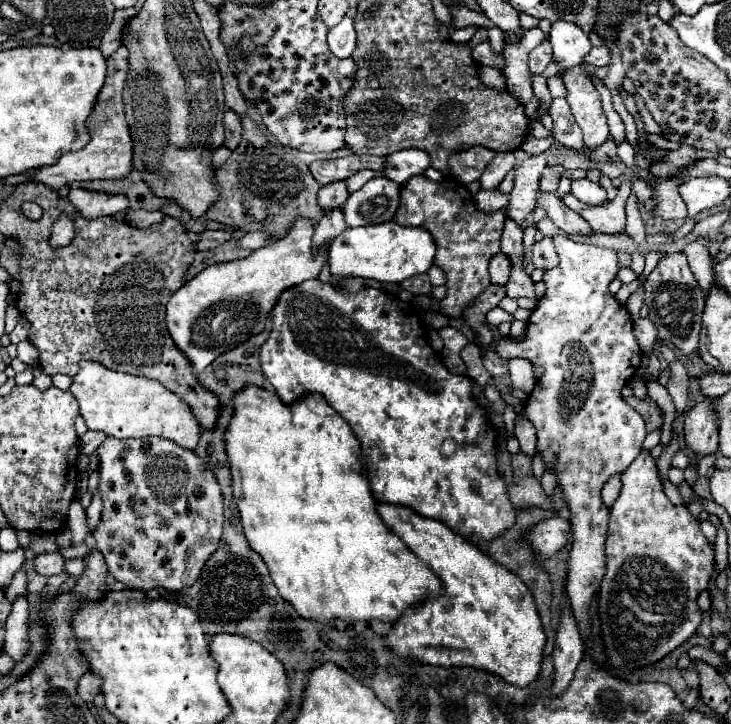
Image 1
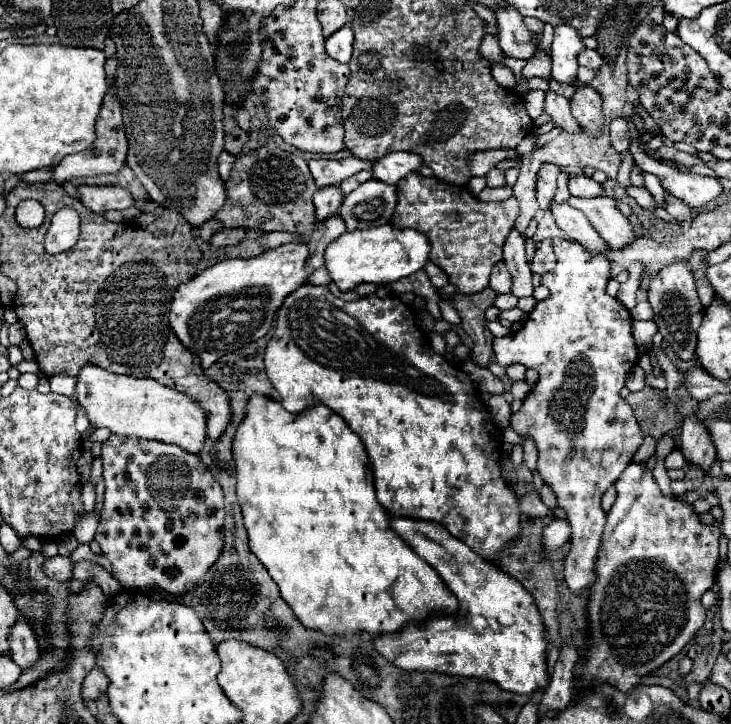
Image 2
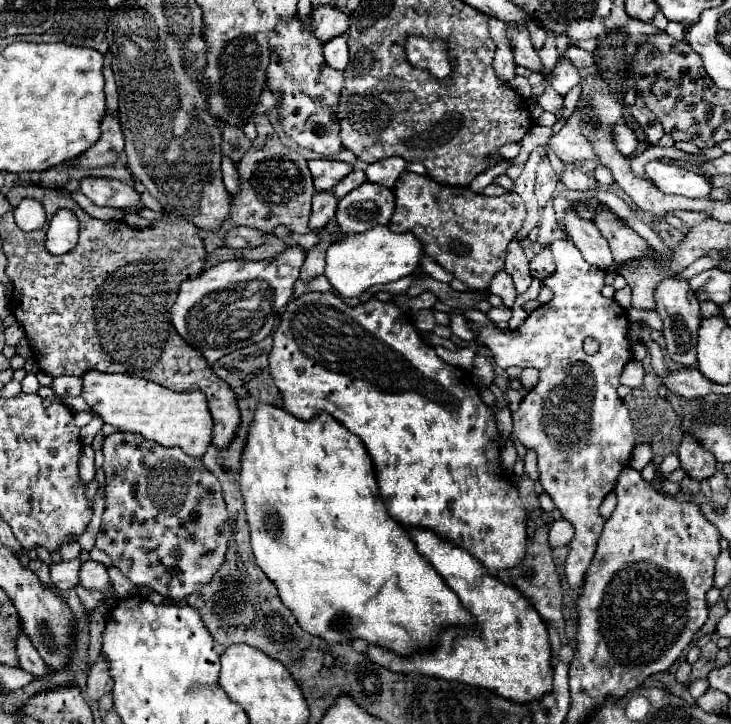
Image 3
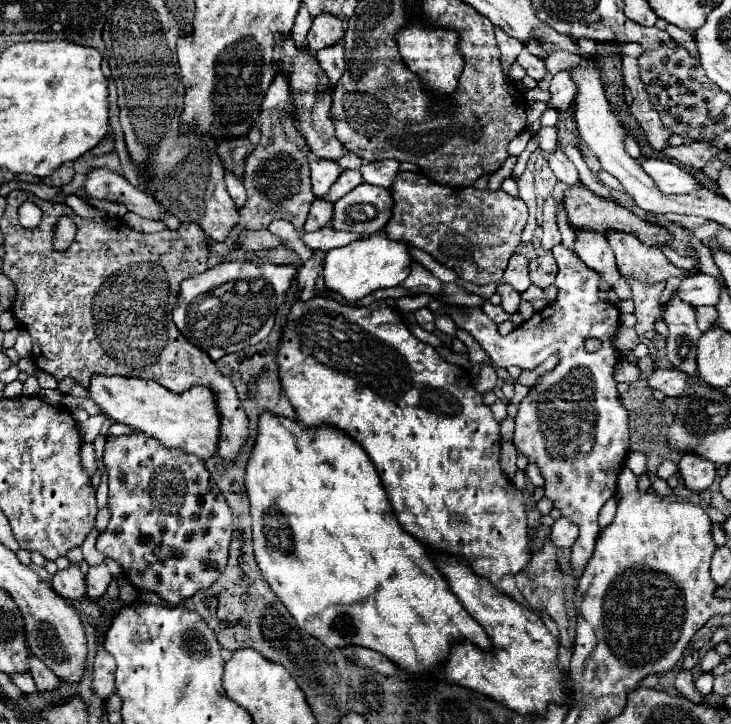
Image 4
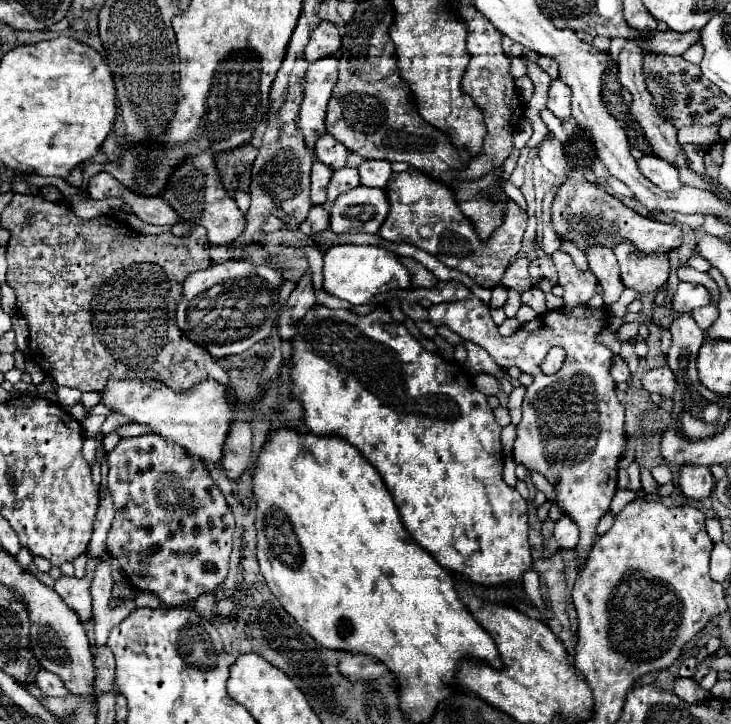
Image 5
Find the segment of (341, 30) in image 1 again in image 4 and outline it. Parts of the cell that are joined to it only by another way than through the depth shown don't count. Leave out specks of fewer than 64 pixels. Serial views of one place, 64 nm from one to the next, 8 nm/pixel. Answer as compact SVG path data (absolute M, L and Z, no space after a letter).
M334 44L332 48L324 48L316 54L316 60L322 72L326 72L330 88L336 86L336 82L344 74L344 48L340 44Z

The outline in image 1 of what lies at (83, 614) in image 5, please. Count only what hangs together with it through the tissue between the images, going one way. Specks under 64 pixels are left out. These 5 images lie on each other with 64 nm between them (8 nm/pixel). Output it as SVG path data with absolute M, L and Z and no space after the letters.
M60 552L54 554L40 554L36 556L36 572L44 574L44 576L56 576L64 572L64 556Z

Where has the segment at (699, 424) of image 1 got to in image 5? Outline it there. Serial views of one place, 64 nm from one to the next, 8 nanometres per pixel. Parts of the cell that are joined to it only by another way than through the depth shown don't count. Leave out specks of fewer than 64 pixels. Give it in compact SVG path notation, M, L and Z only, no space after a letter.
M686 466L680 470L678 478L678 490L690 498L690 500L704 500L712 494L714 488L714 478L710 468L706 466Z

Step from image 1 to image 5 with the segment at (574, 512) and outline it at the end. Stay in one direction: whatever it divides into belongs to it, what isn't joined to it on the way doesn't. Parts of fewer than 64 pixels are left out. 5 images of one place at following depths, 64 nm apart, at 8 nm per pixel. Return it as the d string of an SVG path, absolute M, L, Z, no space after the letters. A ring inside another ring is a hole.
M562 250L554 252L552 260L558 268L558 284L564 288L566 306L548 310L508 338L498 334L488 304L474 294L458 302L434 304L428 310L428 320L434 328L444 324L462 340L478 344L500 368L518 366L522 372L534 376L522 402L522 422L518 426L512 456L516 464L544 474L548 482L554 484L556 504L580 528L576 554L580 562L584 562L594 544L598 520L608 512L616 492L618 460L626 442L624 408L616 398L616 382L610 376L612 352L596 340L598 332L606 328L608 314L602 308L590 310L586 306L586 300L596 294L596 276L592 272L580 272L570 254ZM554 346L566 350L566 360L556 374L546 376L540 370L540 364Z

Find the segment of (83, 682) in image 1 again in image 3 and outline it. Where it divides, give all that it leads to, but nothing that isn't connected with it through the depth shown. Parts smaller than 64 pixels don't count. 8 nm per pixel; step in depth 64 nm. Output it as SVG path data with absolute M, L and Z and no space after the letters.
M100 654L96 658L96 662L92 664L90 676L88 676L88 688L86 688L86 696L92 700L100 700L104 694L108 694L112 690L112 676L110 676L110 664L108 660Z

